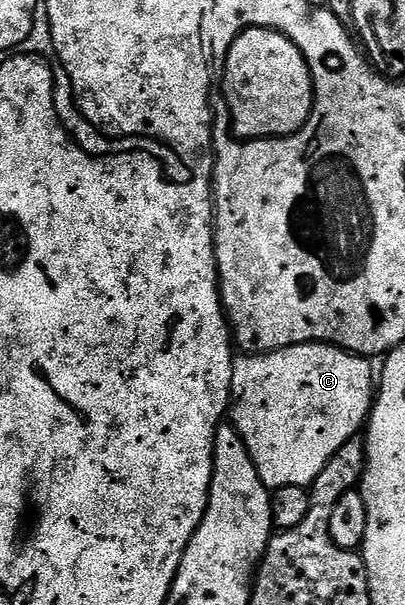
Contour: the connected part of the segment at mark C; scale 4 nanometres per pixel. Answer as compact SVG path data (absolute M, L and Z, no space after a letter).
M300 343L284 347L278 351L267 351L264 353L249 353L244 357L238 358L233 365L233 394L231 396L231 423L241 432L243 441L251 453L251 461L257 466L257 472L266 487L276 489L295 485L296 487L308 488L323 473L327 461L347 445L347 441L354 438L366 426L369 413L373 410L375 402L375 367L368 358L363 355L354 355L352 351L344 351L342 347L335 347L331 343Z

